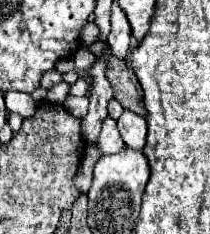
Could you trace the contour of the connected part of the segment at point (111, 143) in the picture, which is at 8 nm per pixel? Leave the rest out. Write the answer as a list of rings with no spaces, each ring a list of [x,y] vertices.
[[[106,118],[104,120],[104,126],[102,126],[102,132],[100,136],[96,138],[96,146],[100,150],[102,156],[108,156],[108,154],[118,154],[122,148],[124,148],[124,142],[116,130],[116,122],[112,118]]]

